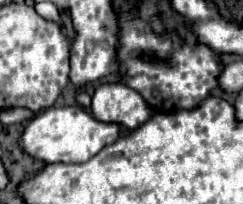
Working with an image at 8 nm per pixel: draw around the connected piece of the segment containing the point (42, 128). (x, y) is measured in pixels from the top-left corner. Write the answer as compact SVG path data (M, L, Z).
M50 107L34 115L20 135L26 155L44 163L82 163L120 137L120 125L102 123L82 107Z

